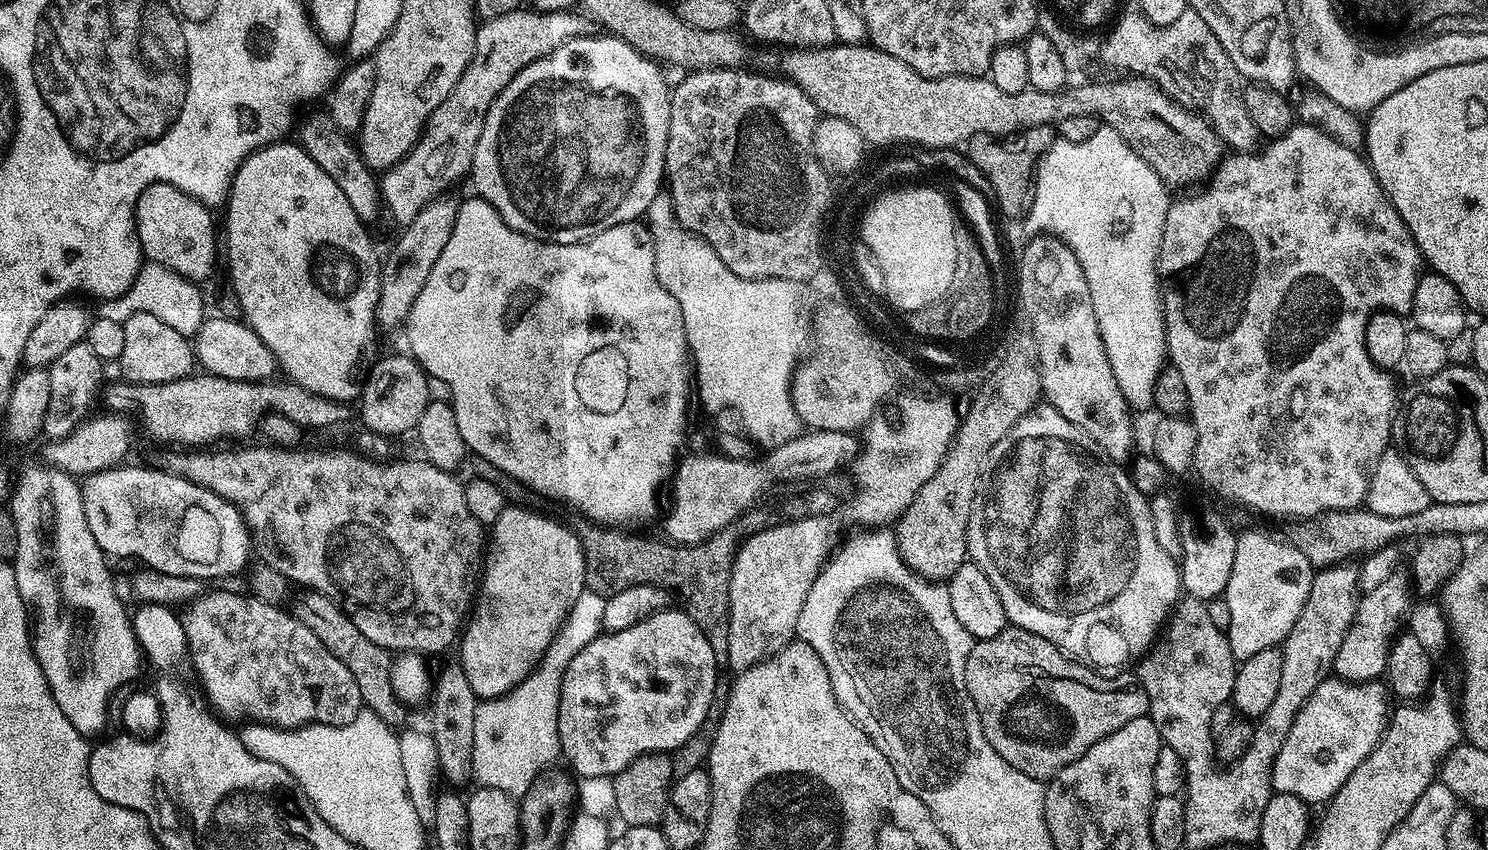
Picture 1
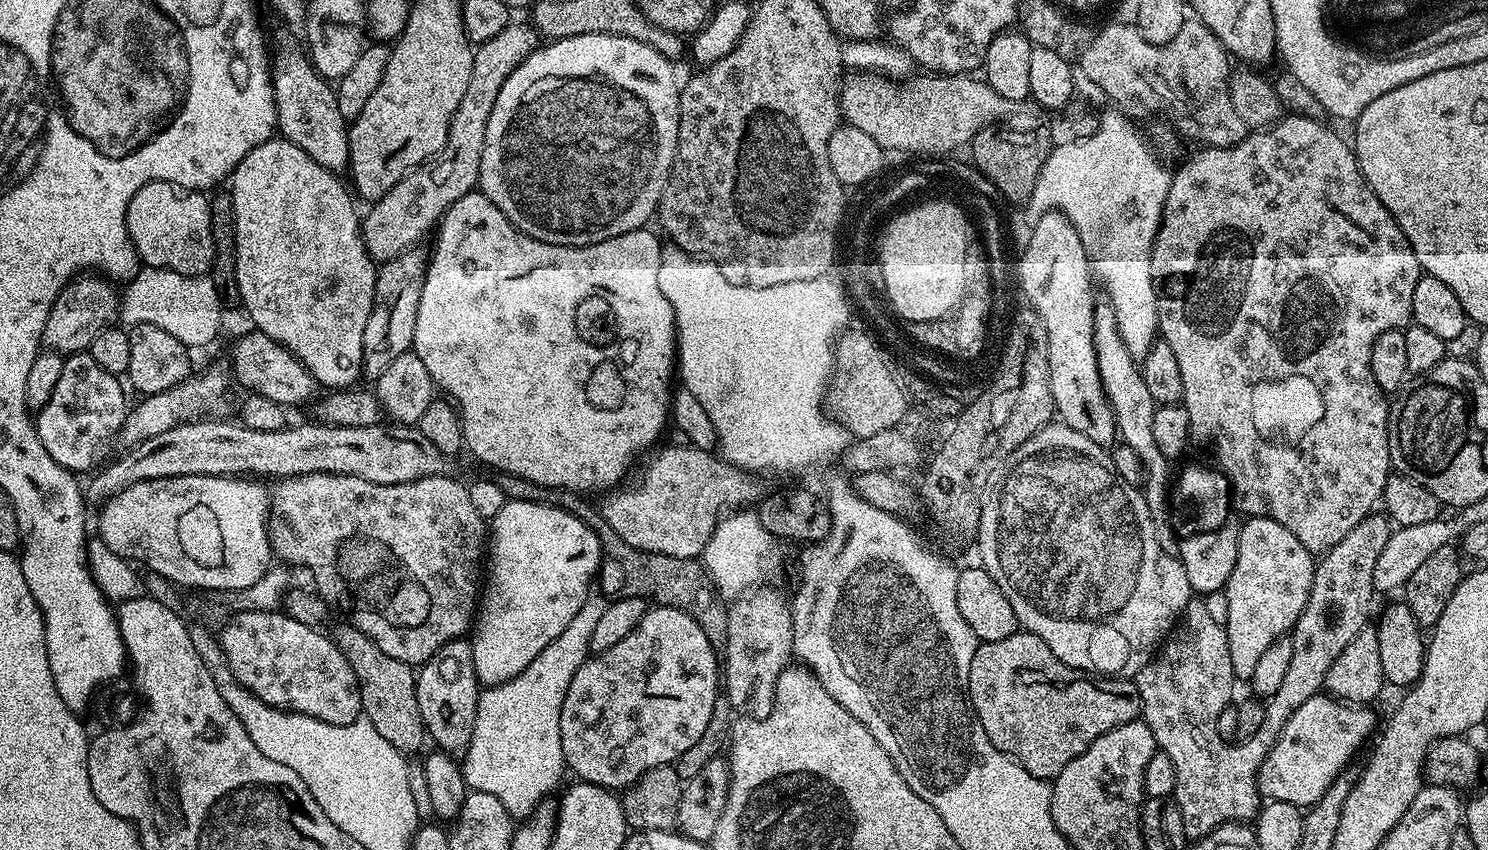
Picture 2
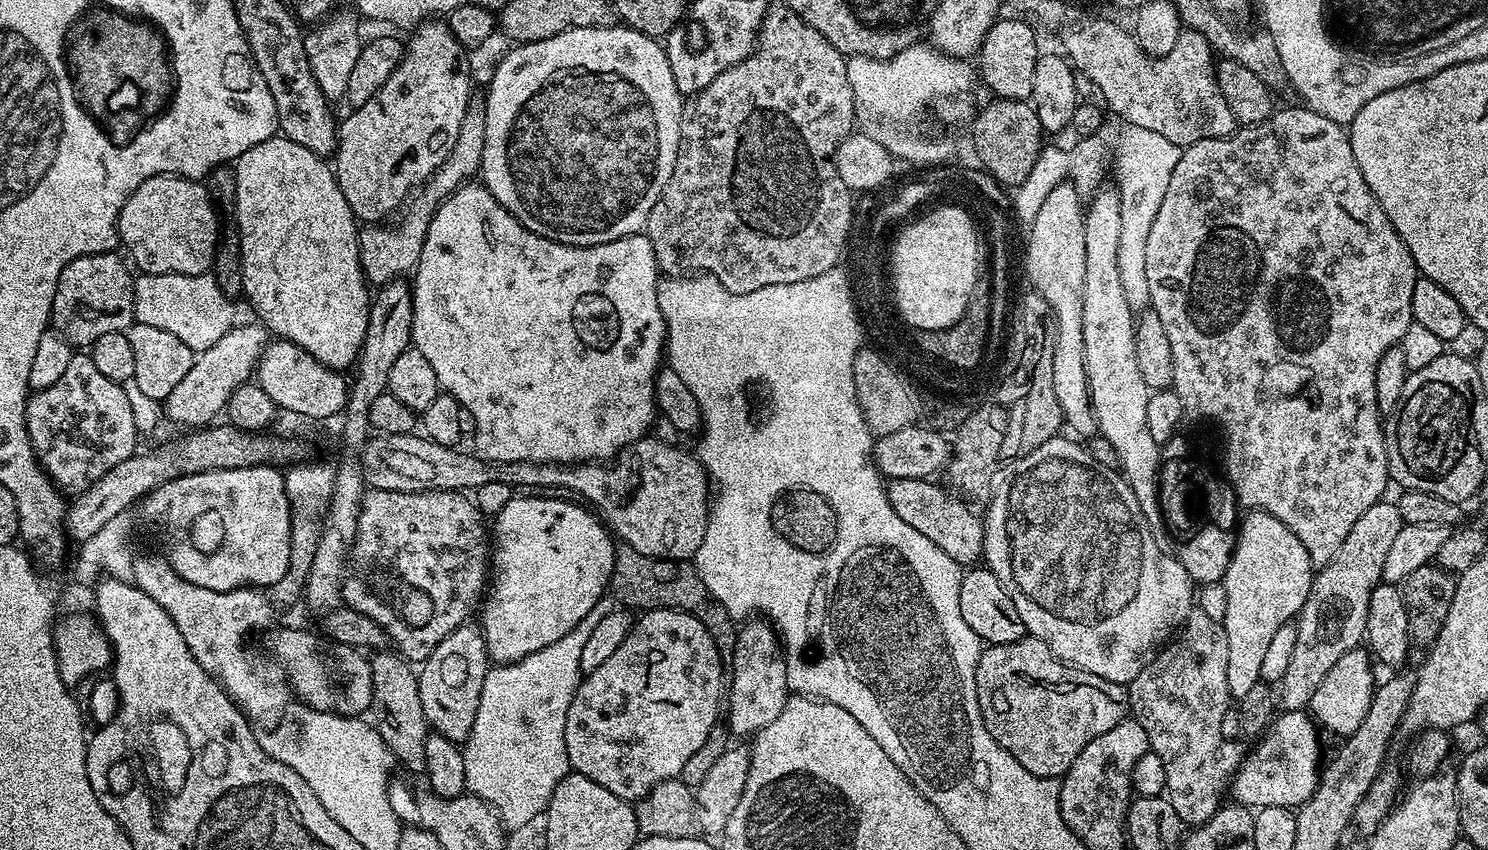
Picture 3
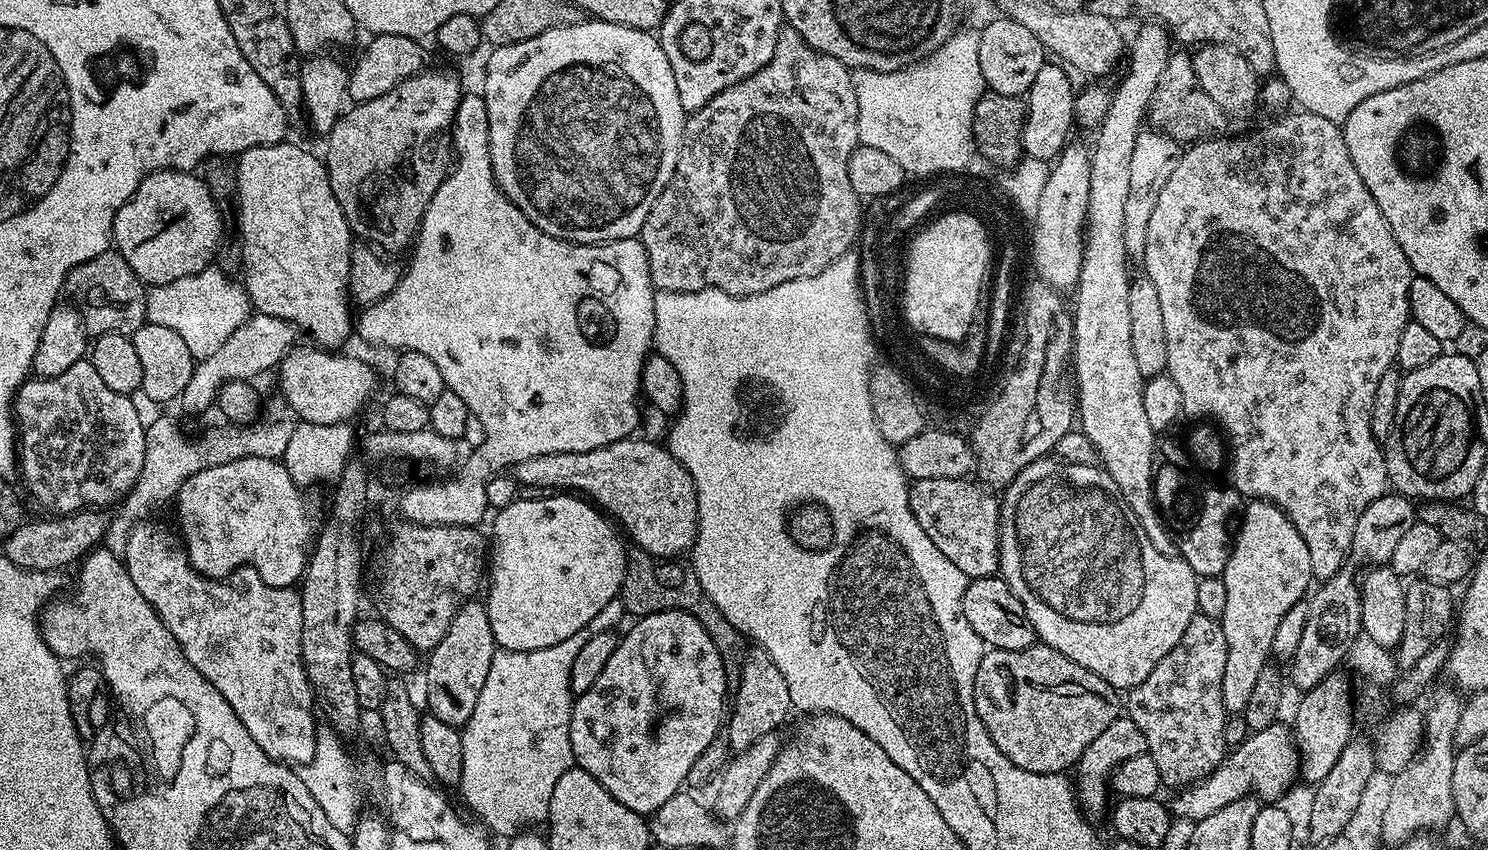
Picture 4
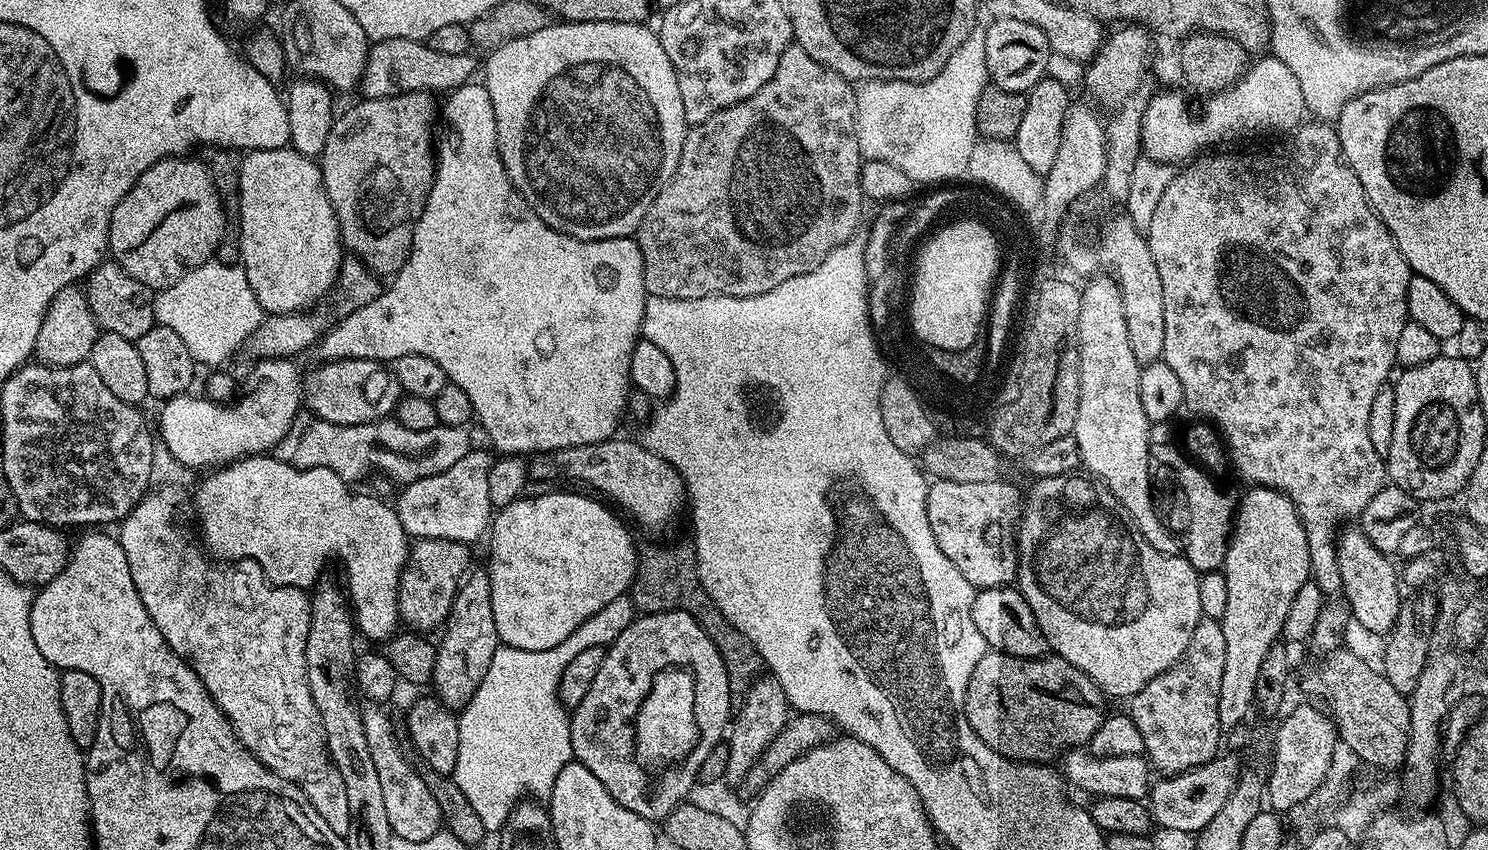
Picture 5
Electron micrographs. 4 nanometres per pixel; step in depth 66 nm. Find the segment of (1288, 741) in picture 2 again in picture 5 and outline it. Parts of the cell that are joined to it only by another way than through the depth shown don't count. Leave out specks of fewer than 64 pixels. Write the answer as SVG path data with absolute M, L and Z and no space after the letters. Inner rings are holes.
M1218 754L1209 764L1191 768L1177 776L1165 776L1157 779L1146 797L1146 803L1148 809L1152 812L1155 827L1157 829L1165 828L1168 832L1198 834L1208 825L1210 818L1214 818L1214 814L1218 814L1218 810L1222 810L1222 806L1226 806L1226 798L1230 798L1230 794L1236 788L1236 780L1240 777L1242 771L1242 760L1239 760L1240 758L1236 754Z

